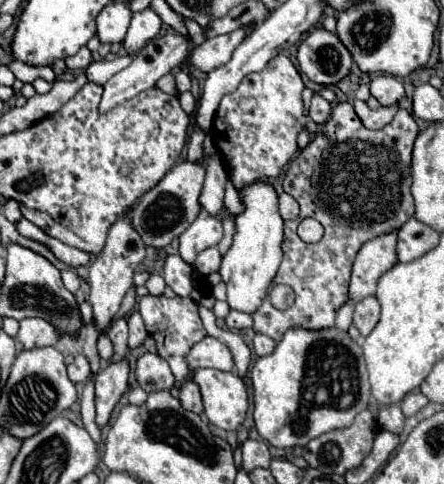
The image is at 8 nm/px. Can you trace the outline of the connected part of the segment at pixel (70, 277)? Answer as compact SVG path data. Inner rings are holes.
M65 269L65 271L61 271L61 279L63 279L65 287L67 287L71 293L75 293L75 291L79 289L79 283L81 283L81 279L77 277L77 273L75 273L73 269Z

